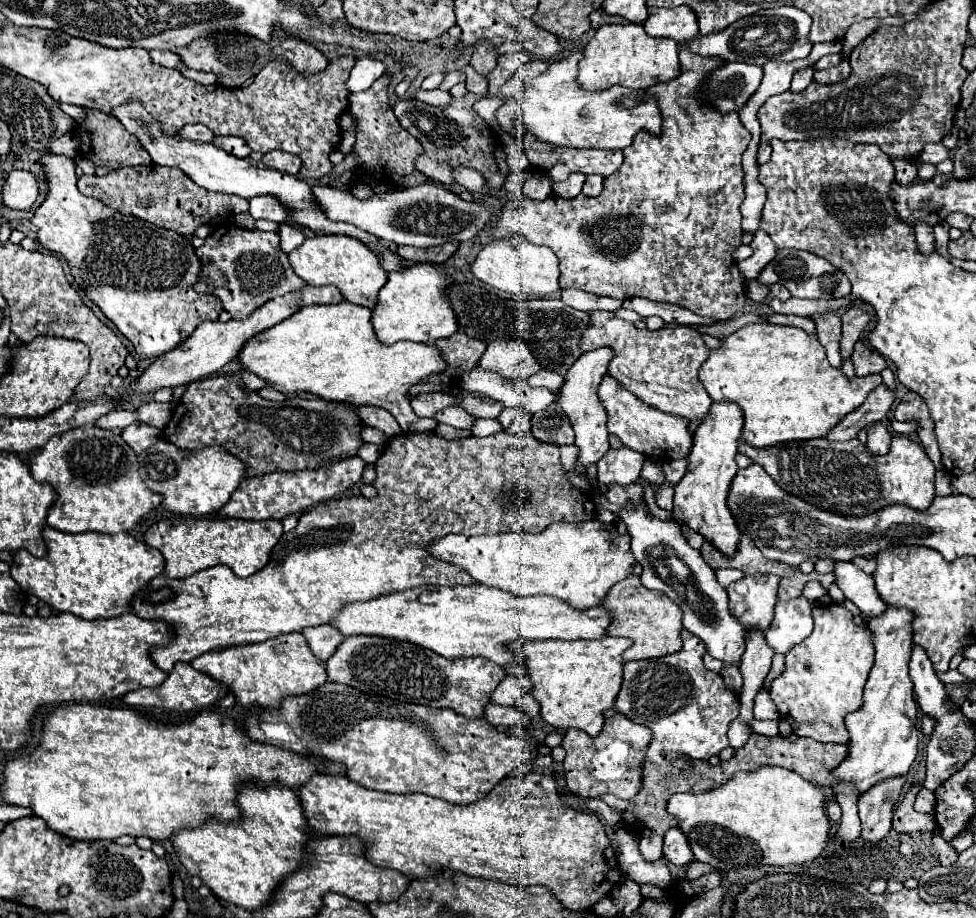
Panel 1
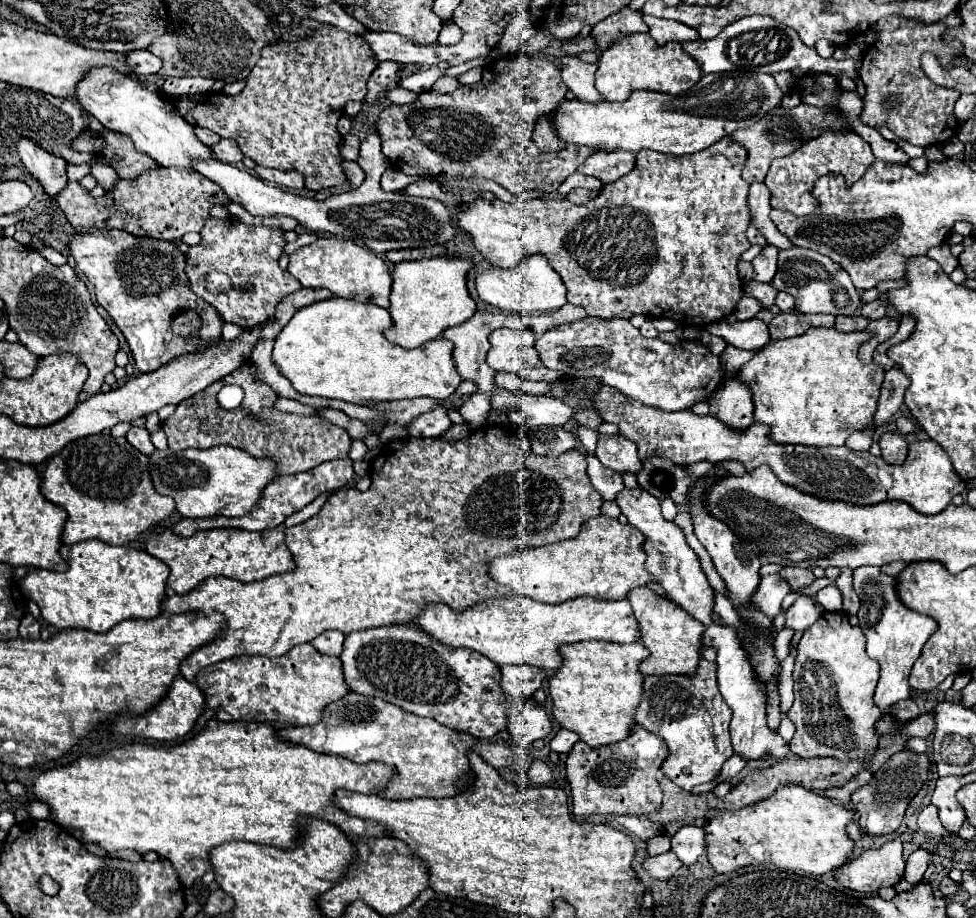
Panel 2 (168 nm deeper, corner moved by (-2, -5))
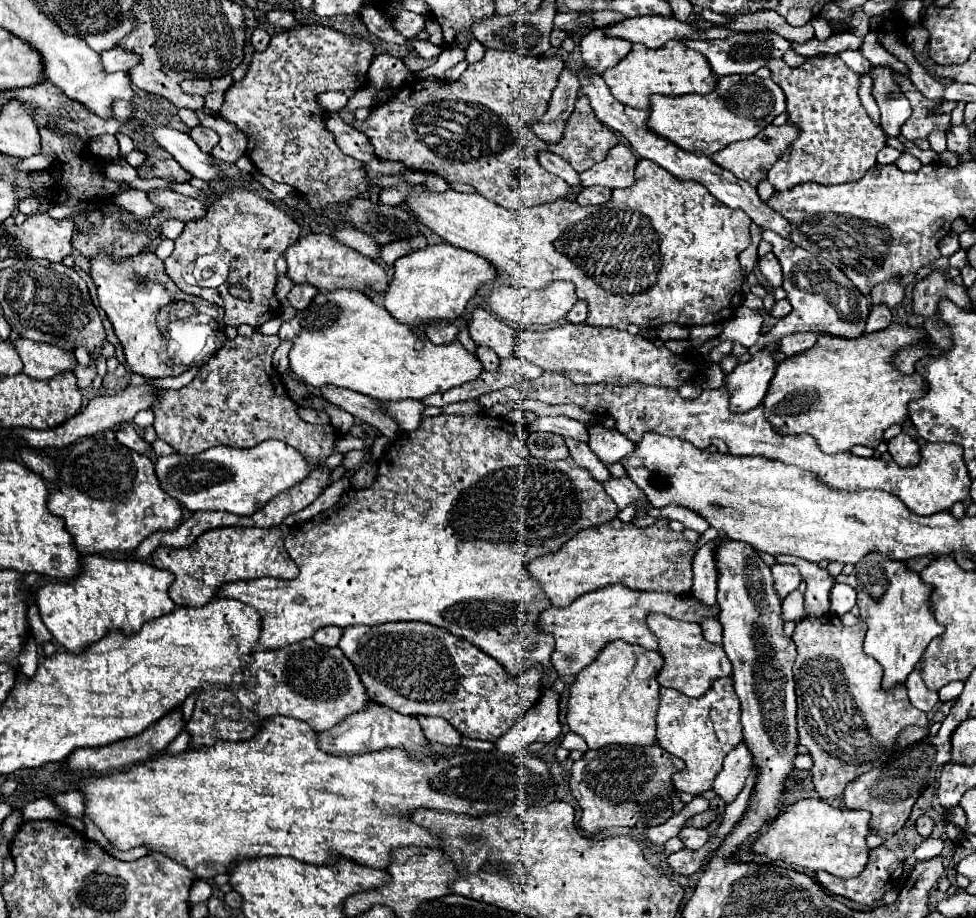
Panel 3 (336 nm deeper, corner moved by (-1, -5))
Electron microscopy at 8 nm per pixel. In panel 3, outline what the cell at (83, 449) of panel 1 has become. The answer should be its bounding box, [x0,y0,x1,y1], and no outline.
[48,436,182,554]

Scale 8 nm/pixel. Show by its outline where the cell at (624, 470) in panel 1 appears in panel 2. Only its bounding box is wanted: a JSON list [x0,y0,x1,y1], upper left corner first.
[595,434,641,474]

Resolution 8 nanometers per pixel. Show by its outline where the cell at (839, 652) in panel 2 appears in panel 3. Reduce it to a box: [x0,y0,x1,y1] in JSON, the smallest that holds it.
[792,614,928,798]

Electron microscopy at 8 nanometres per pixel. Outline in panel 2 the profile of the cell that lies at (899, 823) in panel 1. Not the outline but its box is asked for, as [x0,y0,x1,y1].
[835,838,903,892]

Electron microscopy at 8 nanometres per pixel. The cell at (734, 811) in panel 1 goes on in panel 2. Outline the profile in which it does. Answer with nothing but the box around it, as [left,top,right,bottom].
[705,786,855,874]

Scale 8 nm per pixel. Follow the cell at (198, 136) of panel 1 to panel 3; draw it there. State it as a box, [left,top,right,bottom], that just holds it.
[190,126,218,152]

